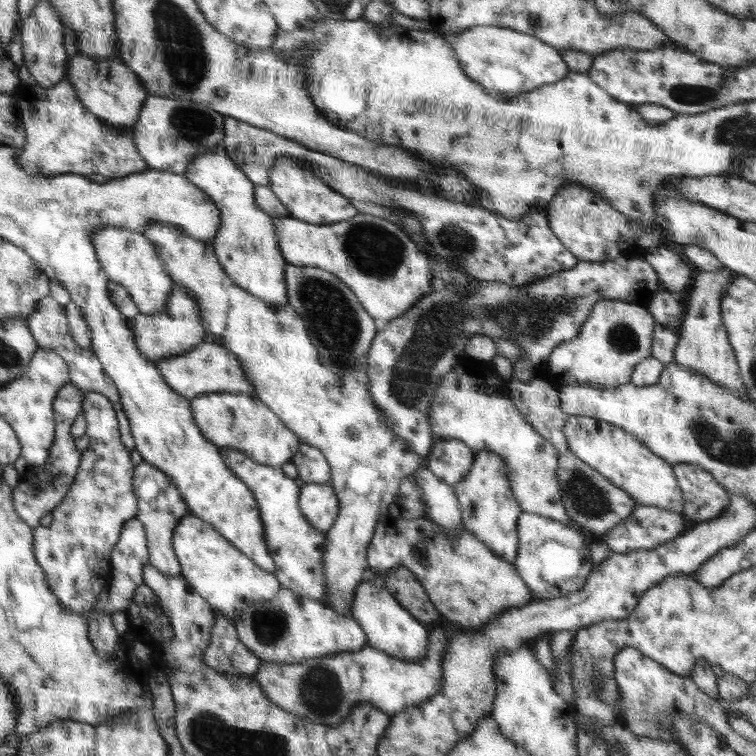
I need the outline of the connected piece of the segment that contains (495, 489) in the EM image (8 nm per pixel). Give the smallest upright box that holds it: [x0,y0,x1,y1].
[453,451,523,563]

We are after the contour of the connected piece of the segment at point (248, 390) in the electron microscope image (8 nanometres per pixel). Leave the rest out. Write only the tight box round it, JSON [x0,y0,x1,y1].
[154,341,255,401]

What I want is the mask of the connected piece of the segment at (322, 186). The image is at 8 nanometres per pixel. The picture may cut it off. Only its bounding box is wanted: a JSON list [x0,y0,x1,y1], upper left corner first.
[269,157,359,224]

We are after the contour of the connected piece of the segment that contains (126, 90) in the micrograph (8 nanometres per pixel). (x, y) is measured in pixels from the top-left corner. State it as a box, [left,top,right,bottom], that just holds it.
[65,54,149,132]

